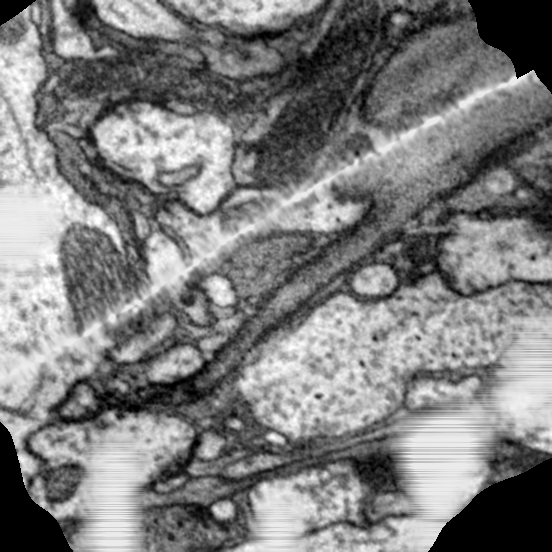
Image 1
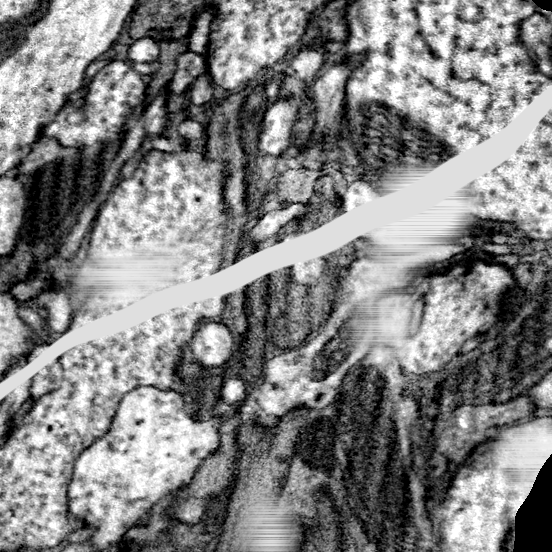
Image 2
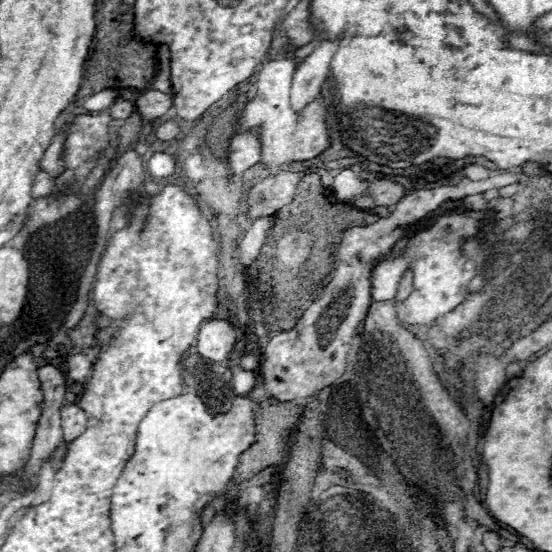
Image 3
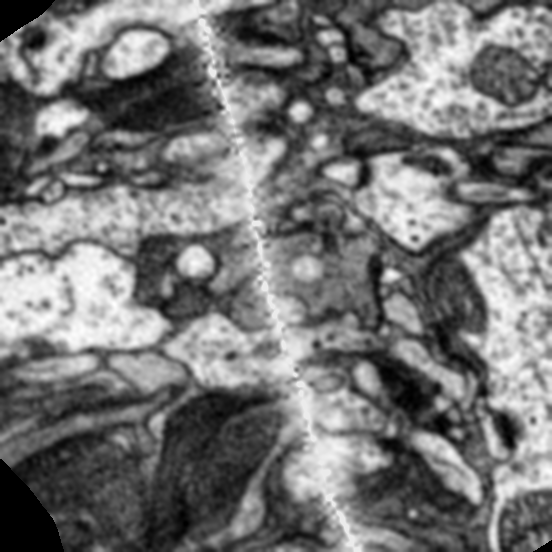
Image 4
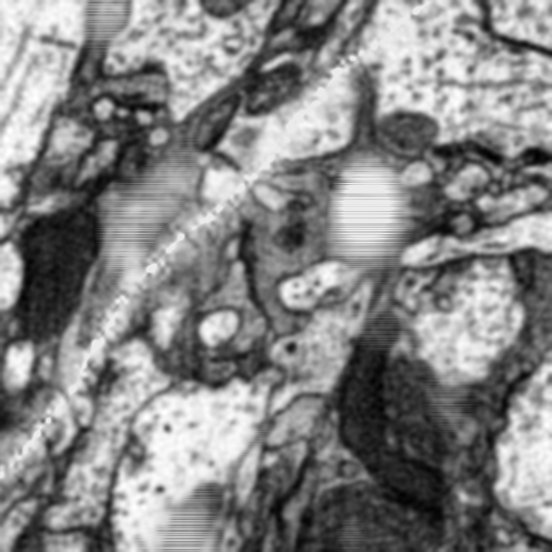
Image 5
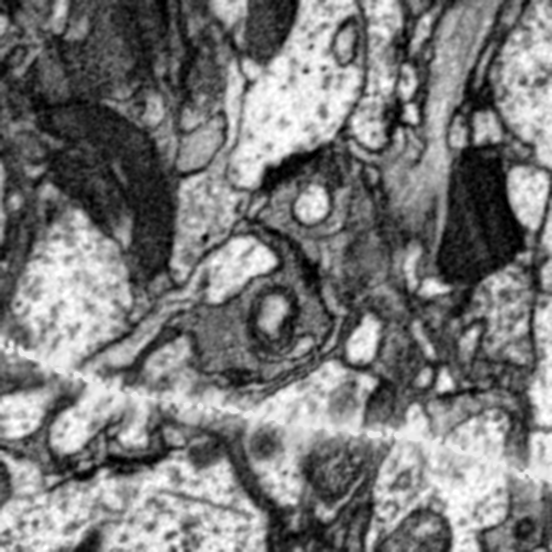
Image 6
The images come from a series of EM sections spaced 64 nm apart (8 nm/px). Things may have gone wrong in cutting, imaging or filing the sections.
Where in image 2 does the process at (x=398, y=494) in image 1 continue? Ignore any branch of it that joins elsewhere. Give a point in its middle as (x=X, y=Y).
(x=45, y=151)

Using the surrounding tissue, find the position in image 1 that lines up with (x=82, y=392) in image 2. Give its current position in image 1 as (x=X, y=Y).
(x=500, y=329)

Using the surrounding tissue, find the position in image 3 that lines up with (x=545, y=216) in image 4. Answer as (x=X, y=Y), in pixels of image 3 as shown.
(x=375, y=18)

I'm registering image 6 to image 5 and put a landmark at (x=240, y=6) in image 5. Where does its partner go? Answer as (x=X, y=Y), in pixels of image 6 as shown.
(x=402, y=528)

